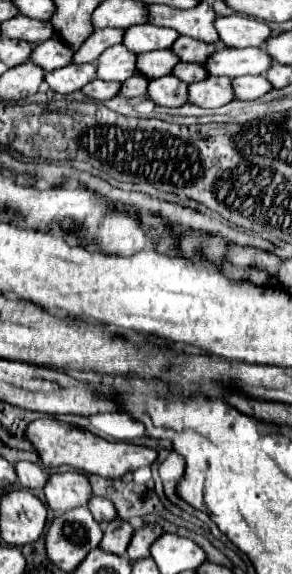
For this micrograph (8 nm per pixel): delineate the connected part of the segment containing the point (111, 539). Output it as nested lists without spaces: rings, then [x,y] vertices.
[[[111,520],[111,522],[105,522],[103,524],[103,540],[101,540],[101,548],[105,552],[111,552],[111,554],[125,554],[127,550],[127,544],[131,540],[131,534],[133,534],[133,528],[129,522],[125,520]]]

